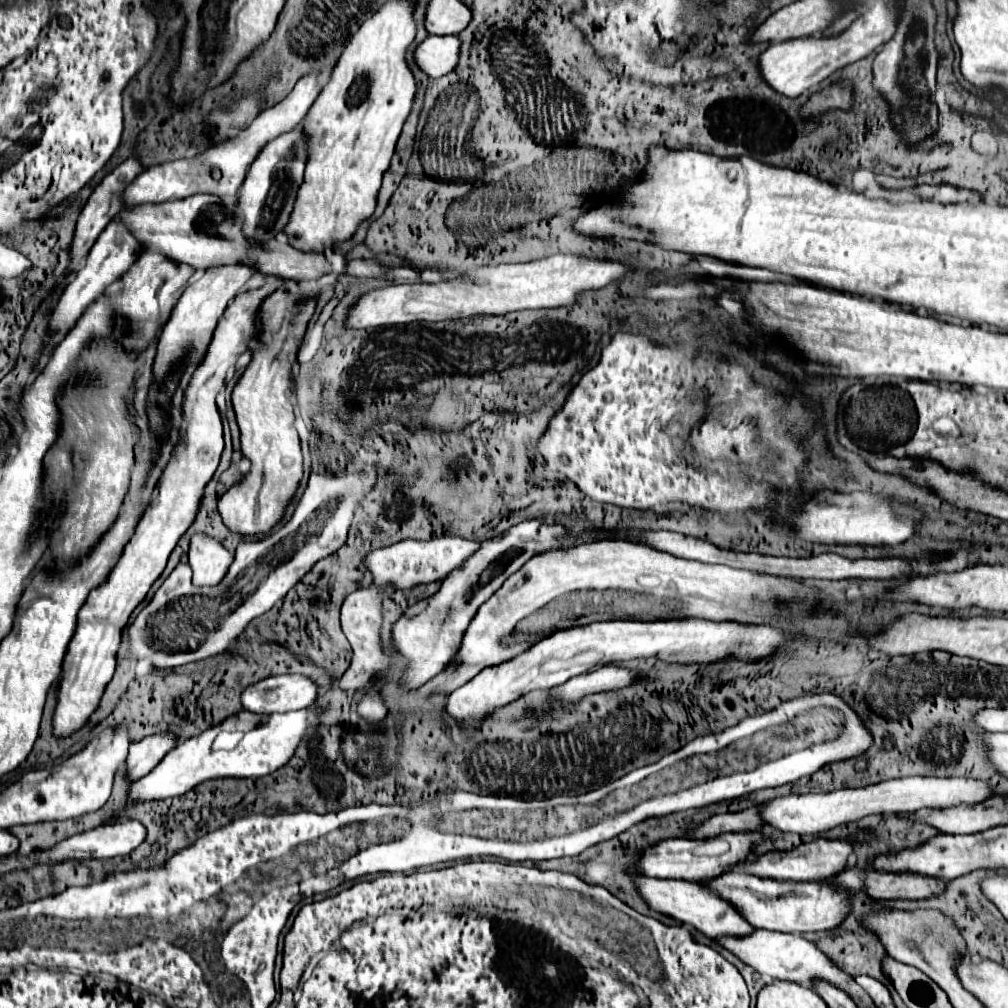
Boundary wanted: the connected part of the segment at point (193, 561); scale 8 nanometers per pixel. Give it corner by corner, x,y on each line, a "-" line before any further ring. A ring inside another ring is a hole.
194,534
190,540
190,566
194,570
194,586
216,586
226,576
234,556
216,540

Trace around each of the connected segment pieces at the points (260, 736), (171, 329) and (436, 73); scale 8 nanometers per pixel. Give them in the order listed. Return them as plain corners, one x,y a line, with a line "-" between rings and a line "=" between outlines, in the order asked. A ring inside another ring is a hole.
308,710
298,712
286,712
286,714
254,714
254,712
236,712
218,726
208,728
206,732
178,742
164,758
162,762
142,780
134,782
130,788
132,800
164,800
172,796
182,796
196,784
210,780
210,778
222,778
222,776
234,776
234,778
258,778
264,774
270,774
284,766
306,728
-
222,732
242,732
242,738
232,750
214,750
212,742
=
252,264
210,266
210,270
206,270
202,278
198,278
196,282
186,286
178,304
174,306
174,314
170,316
170,322
166,322
166,330
162,330
162,338
158,338
158,354
156,354
156,360
154,360
154,374
162,374
162,370
170,370
170,362
174,362
174,358
178,358
178,354
182,354
182,350
188,350
188,348
196,350
194,352
194,362
190,362
190,370
186,370
186,378
182,378
182,386
178,386
178,394
174,396
174,420
180,414
178,404
180,404
182,390
184,390
186,382
190,380
190,374
194,372
194,368
204,358
204,352
210,344
212,332
214,332
224,308
234,300
236,294
240,294
244,290
246,282
256,272
258,272
256,266
252,266
=
428,36
416,48
414,58
430,78
440,78
458,66
460,44
458,36

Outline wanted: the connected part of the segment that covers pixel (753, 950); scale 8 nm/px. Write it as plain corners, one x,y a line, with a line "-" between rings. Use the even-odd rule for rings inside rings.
758,928
746,936
716,938
716,942
720,946
724,946
726,950
730,950
734,956
738,956
742,962
746,962
748,966
752,966
762,976
776,978
776,980
790,980
790,982
798,982
804,986
810,986
810,982
814,978
824,978
828,982
838,984
838,988
846,990
846,982
842,982
842,972
836,970
836,966
820,952
820,948
814,942
810,942
798,934
786,934
786,932

